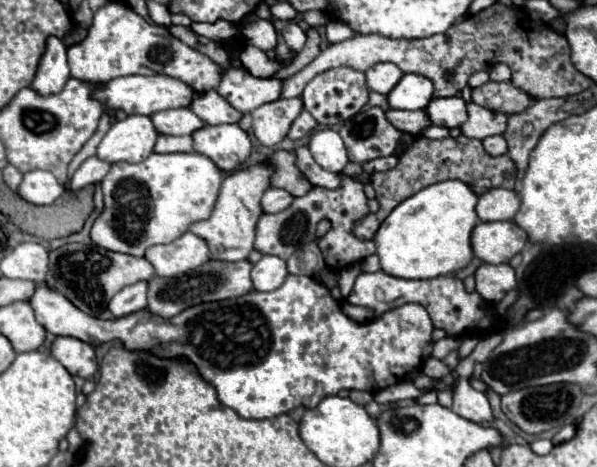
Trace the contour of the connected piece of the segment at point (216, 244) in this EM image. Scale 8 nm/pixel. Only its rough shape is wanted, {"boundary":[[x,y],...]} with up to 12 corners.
{"boundary":[[272,165],[228,175],[212,215],[188,227],[212,261],[254,249]]}

